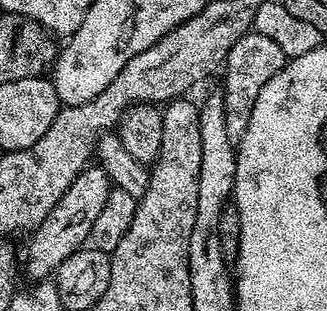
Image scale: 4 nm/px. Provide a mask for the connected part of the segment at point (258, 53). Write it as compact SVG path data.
M253 30L246 32L244 38L240 38L240 42L236 42L236 46L232 46L232 50L228 50L224 71L221 73L223 76L220 95L224 102L224 122L227 123L228 138L235 146L244 138L244 130L248 130L248 121L252 118L252 106L256 106L256 98L260 94L260 90L264 90L265 84L273 76L280 74L280 70L286 66L287 59L284 50L280 50L280 46L276 46L276 42L264 38L264 34Z

